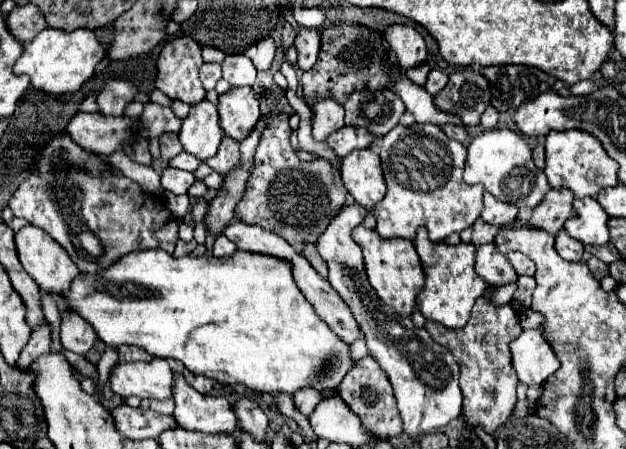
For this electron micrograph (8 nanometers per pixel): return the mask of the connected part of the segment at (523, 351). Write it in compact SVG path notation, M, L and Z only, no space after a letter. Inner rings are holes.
M541 328L523 330L521 336L511 342L511 356L519 380L527 386L541 386L553 372L557 372L557 368L561 368L561 362L549 340L545 340Z

